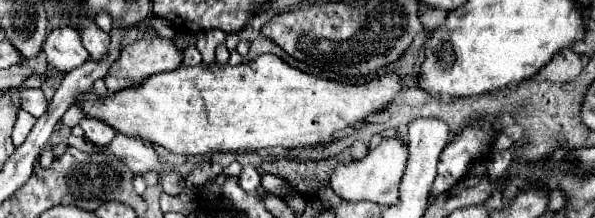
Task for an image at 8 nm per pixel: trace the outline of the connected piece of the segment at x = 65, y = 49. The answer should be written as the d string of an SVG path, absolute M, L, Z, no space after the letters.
M71 26L53 28L43 44L43 52L47 62L61 72L69 72L89 58L89 52L81 44L79 32Z

